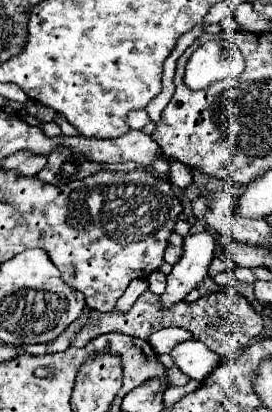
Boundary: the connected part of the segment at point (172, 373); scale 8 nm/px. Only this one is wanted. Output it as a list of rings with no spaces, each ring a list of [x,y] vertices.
[[[169,368],[167,370],[167,378],[169,378],[171,386],[183,386],[183,384],[189,382],[189,376],[183,374],[179,368]]]

